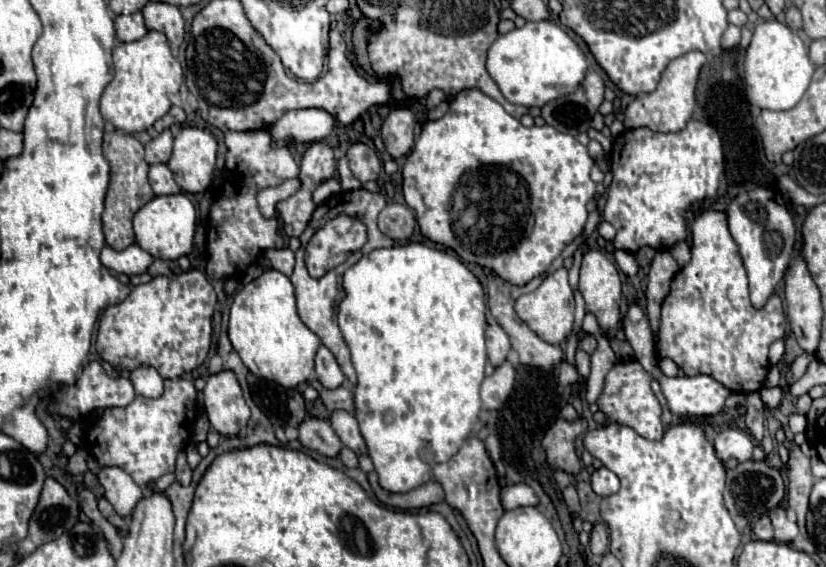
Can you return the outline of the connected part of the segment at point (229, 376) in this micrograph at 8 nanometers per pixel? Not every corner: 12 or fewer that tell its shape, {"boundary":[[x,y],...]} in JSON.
{"boundary":[[234,372],[202,393],[212,430],[238,436],[250,420]]}

